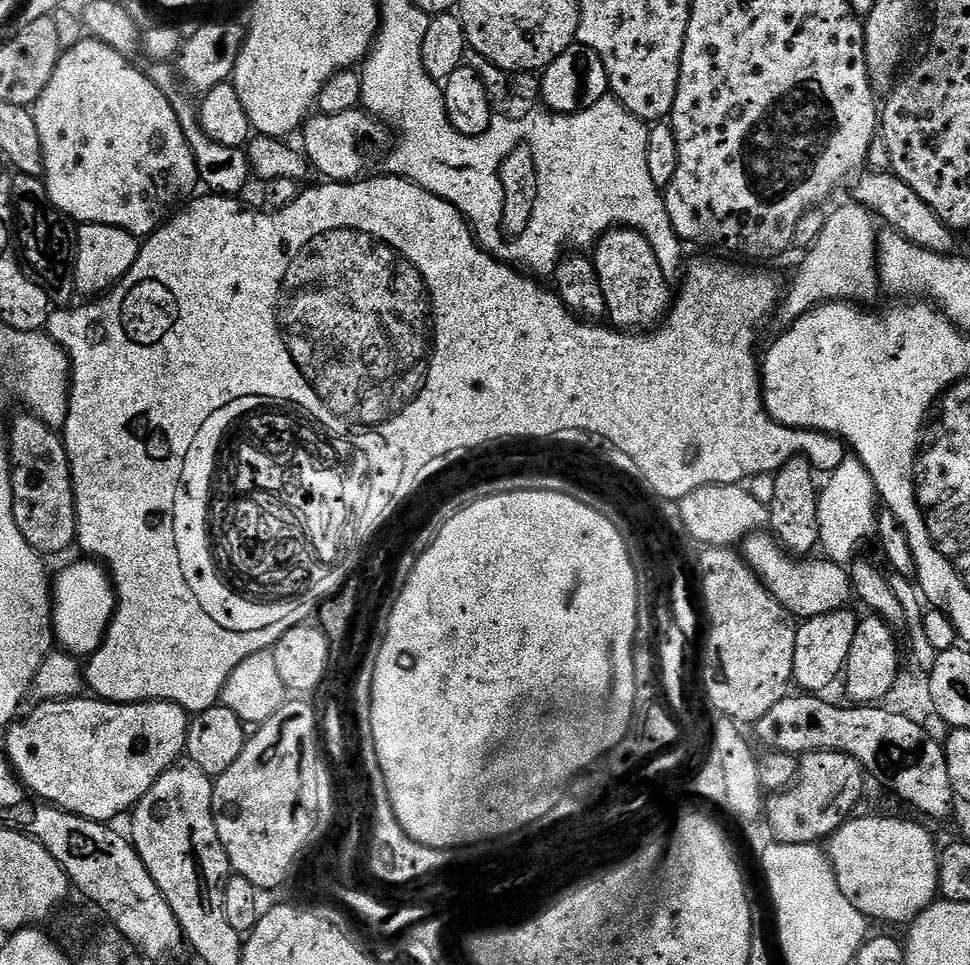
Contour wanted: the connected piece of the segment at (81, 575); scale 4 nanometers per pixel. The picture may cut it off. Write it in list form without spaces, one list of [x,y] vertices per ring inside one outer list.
[[[80,558],[77,564],[64,568],[54,580],[52,631],[63,651],[77,658],[87,658],[100,649],[108,632],[108,623],[116,611],[116,594],[109,573],[103,564],[92,558]]]

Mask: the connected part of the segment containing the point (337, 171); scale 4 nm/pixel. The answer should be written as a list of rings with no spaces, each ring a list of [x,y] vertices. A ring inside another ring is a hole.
[[[351,108],[346,114],[312,114],[302,125],[302,151],[313,169],[321,172],[328,182],[355,182],[365,175],[364,172],[376,159],[389,151],[390,132],[375,116]]]

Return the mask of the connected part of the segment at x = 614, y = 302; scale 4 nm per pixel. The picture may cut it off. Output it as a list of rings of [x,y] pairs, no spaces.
[[[632,228],[605,232],[592,250],[595,269],[606,297],[607,319],[621,330],[648,330],[667,315],[672,304],[672,289],[661,263],[644,233]]]

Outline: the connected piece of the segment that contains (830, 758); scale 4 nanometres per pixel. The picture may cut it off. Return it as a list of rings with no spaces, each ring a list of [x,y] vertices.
[[[829,750],[827,752],[806,752],[799,757],[800,770],[795,783],[784,791],[769,795],[766,800],[766,819],[768,828],[775,839],[782,844],[820,844],[833,836],[857,811],[860,799],[864,796],[864,775],[866,769],[853,756],[845,752]]]

